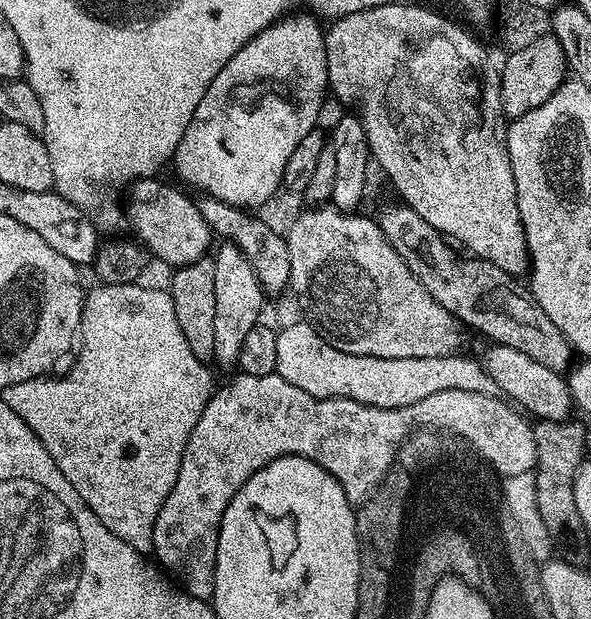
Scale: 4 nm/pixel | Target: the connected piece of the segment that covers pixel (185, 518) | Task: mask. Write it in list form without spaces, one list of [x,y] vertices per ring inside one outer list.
[[[236,372],[234,376],[235,378],[232,381],[225,382],[220,389],[218,386],[212,392],[211,398],[207,401],[205,411],[201,411],[201,419],[197,419],[197,427],[193,427],[193,435],[189,435],[189,443],[185,443],[185,455],[181,455],[181,471],[177,471],[177,483],[173,483],[173,491],[169,491],[165,503],[161,507],[161,511],[157,511],[157,519],[153,523],[153,535],[151,536],[151,553],[153,554],[154,560],[178,582],[184,593],[188,593],[190,597],[196,597],[202,601],[210,602],[215,595],[217,539],[219,538],[219,524],[223,518],[225,507],[229,507],[233,495],[237,495],[237,491],[241,491],[244,483],[257,471],[261,471],[261,467],[273,463],[273,459],[277,459],[278,457],[304,457],[313,463],[317,463],[325,471],[329,471],[329,475],[333,475],[333,479],[337,479],[337,483],[341,483],[341,491],[345,491],[345,499],[349,499],[349,503],[353,507],[363,505],[366,499],[374,493],[376,486],[383,482],[383,477],[395,465],[399,449],[402,447],[409,433],[409,430],[407,431],[407,425],[425,425],[421,427],[430,427],[435,431],[442,431],[441,429],[444,429],[445,432],[452,433],[452,435],[447,434],[452,438],[463,438],[473,441],[478,446],[476,452],[479,456],[503,479],[512,477],[513,475],[530,473],[535,467],[537,447],[535,446],[535,431],[532,422],[530,420],[527,422],[526,419],[528,420],[528,418],[514,404],[508,403],[502,396],[496,395],[497,397],[494,397],[494,392],[491,391],[486,393],[482,393],[481,391],[437,391],[437,395],[428,395],[426,399],[421,399],[417,403],[407,405],[404,409],[382,409],[381,407],[373,407],[365,403],[357,403],[348,397],[314,397],[313,395],[309,395],[309,391],[301,391],[301,387],[293,387],[293,383],[289,383],[289,379],[281,379],[281,375],[276,372],[270,373],[269,375],[249,375],[248,373]]]

